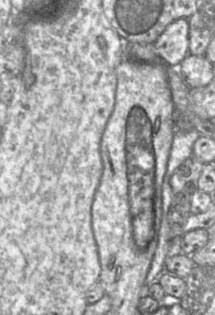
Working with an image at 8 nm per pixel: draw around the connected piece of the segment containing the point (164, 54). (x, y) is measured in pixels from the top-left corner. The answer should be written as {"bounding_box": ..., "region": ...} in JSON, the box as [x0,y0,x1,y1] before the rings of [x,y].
{"bounding_box":[154,18,189,68],"region":[[[179,18],[169,24],[154,42],[160,62],[178,68],[189,53],[189,21]]]}

